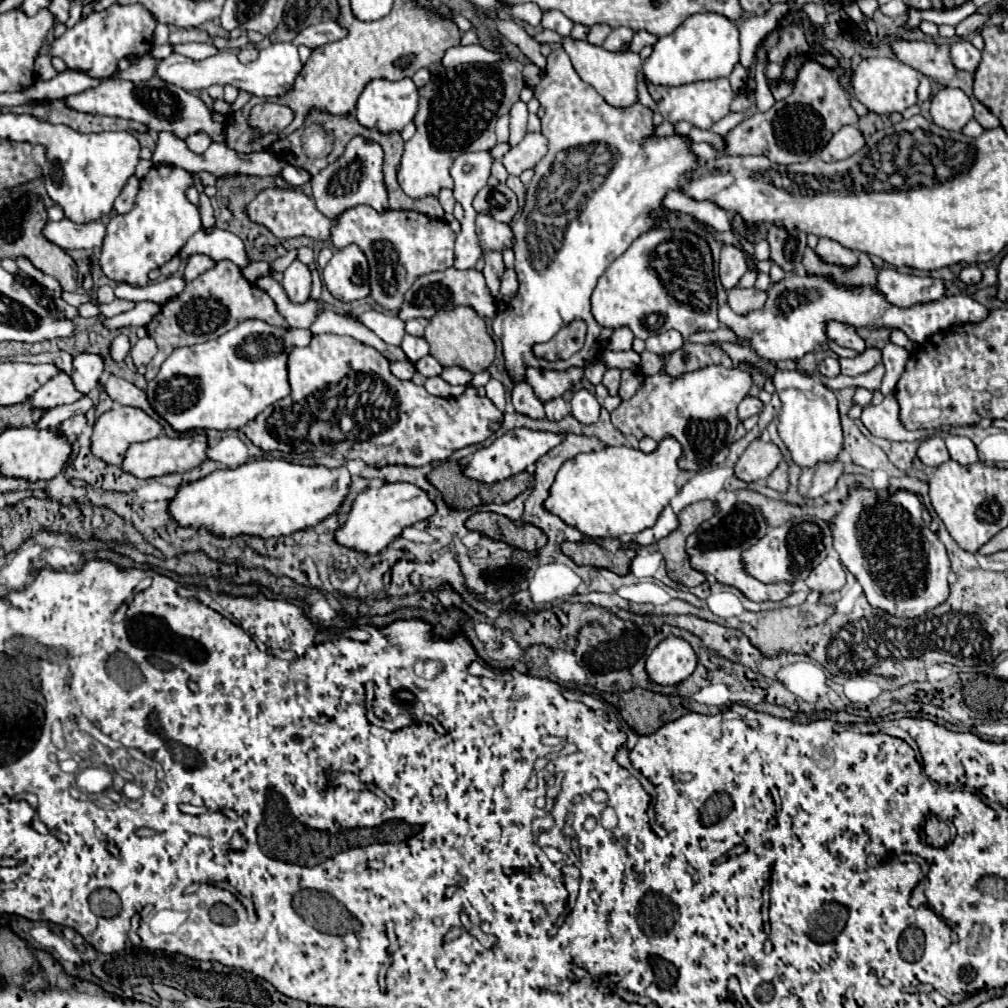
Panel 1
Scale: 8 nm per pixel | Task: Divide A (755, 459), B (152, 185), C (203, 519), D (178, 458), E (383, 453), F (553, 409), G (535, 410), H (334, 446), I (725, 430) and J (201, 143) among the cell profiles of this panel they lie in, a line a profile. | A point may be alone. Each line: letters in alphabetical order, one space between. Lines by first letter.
A
B
C
D
E H
F
G
I
J

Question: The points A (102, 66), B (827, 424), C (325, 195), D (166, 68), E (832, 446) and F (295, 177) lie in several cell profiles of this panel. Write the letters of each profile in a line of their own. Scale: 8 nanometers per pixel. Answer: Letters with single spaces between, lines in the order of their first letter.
A
B E
C
D
F

